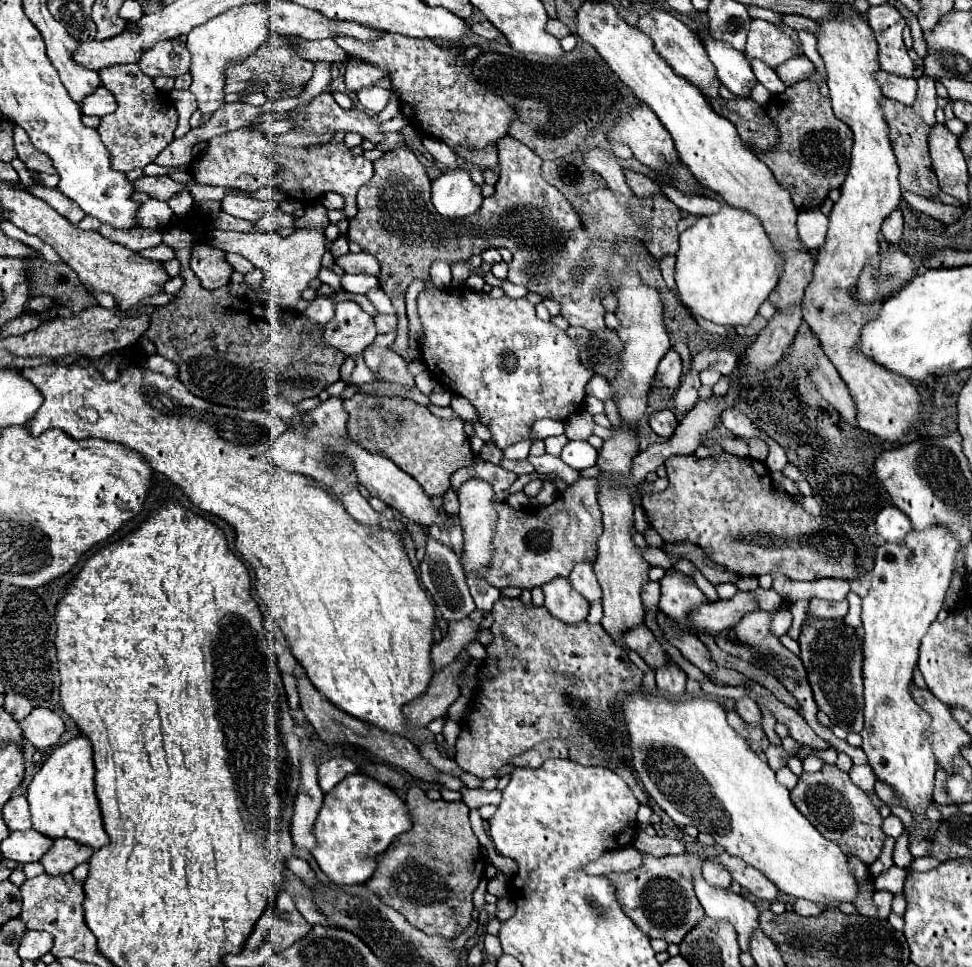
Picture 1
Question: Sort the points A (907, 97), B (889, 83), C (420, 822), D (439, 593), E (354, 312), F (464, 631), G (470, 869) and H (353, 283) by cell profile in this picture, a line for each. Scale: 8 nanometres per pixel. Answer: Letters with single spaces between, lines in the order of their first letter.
A B
C G
D
E
F
H

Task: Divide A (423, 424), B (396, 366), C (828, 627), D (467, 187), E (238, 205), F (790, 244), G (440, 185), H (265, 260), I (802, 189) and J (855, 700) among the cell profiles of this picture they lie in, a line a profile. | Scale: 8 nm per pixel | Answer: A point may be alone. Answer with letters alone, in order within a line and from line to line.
A
B
C J
D G
E
F
H
I

